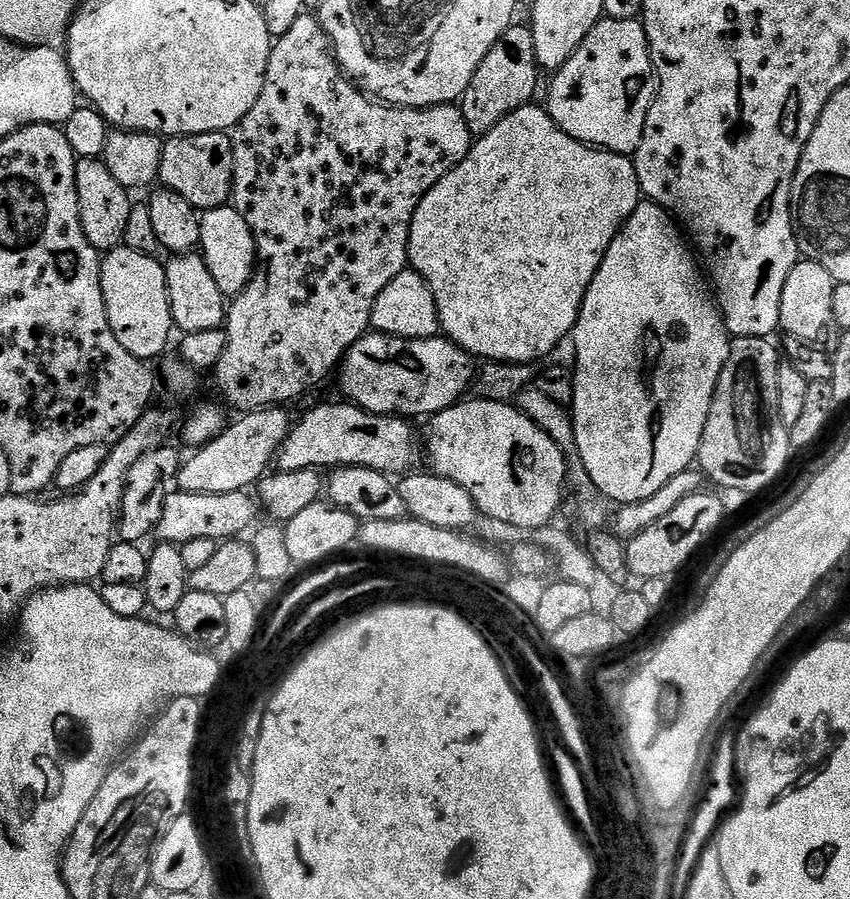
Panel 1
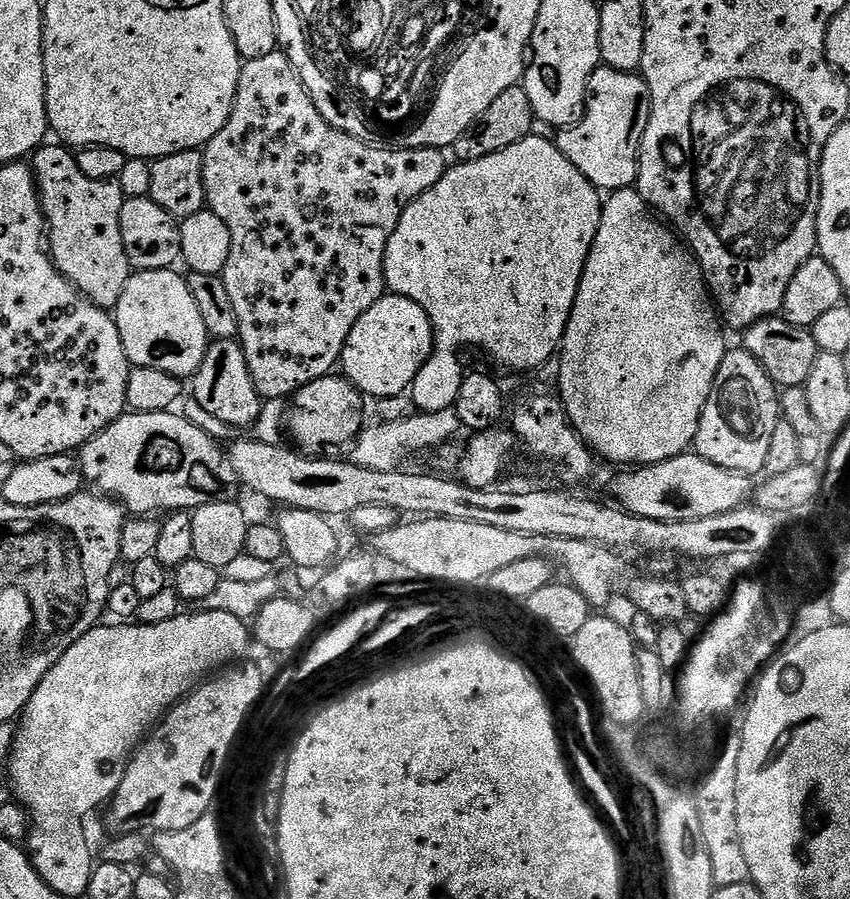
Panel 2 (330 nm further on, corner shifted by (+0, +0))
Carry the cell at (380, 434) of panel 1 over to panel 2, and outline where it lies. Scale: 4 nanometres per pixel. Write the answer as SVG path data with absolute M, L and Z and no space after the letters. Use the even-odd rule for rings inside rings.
M125 411L79 449L83 479L97 484L104 496L119 502L132 514L156 514L152 512L184 508L215 497L216 476L222 475L224 468L226 472L225 457L220 457L216 440L206 429L178 413Z

